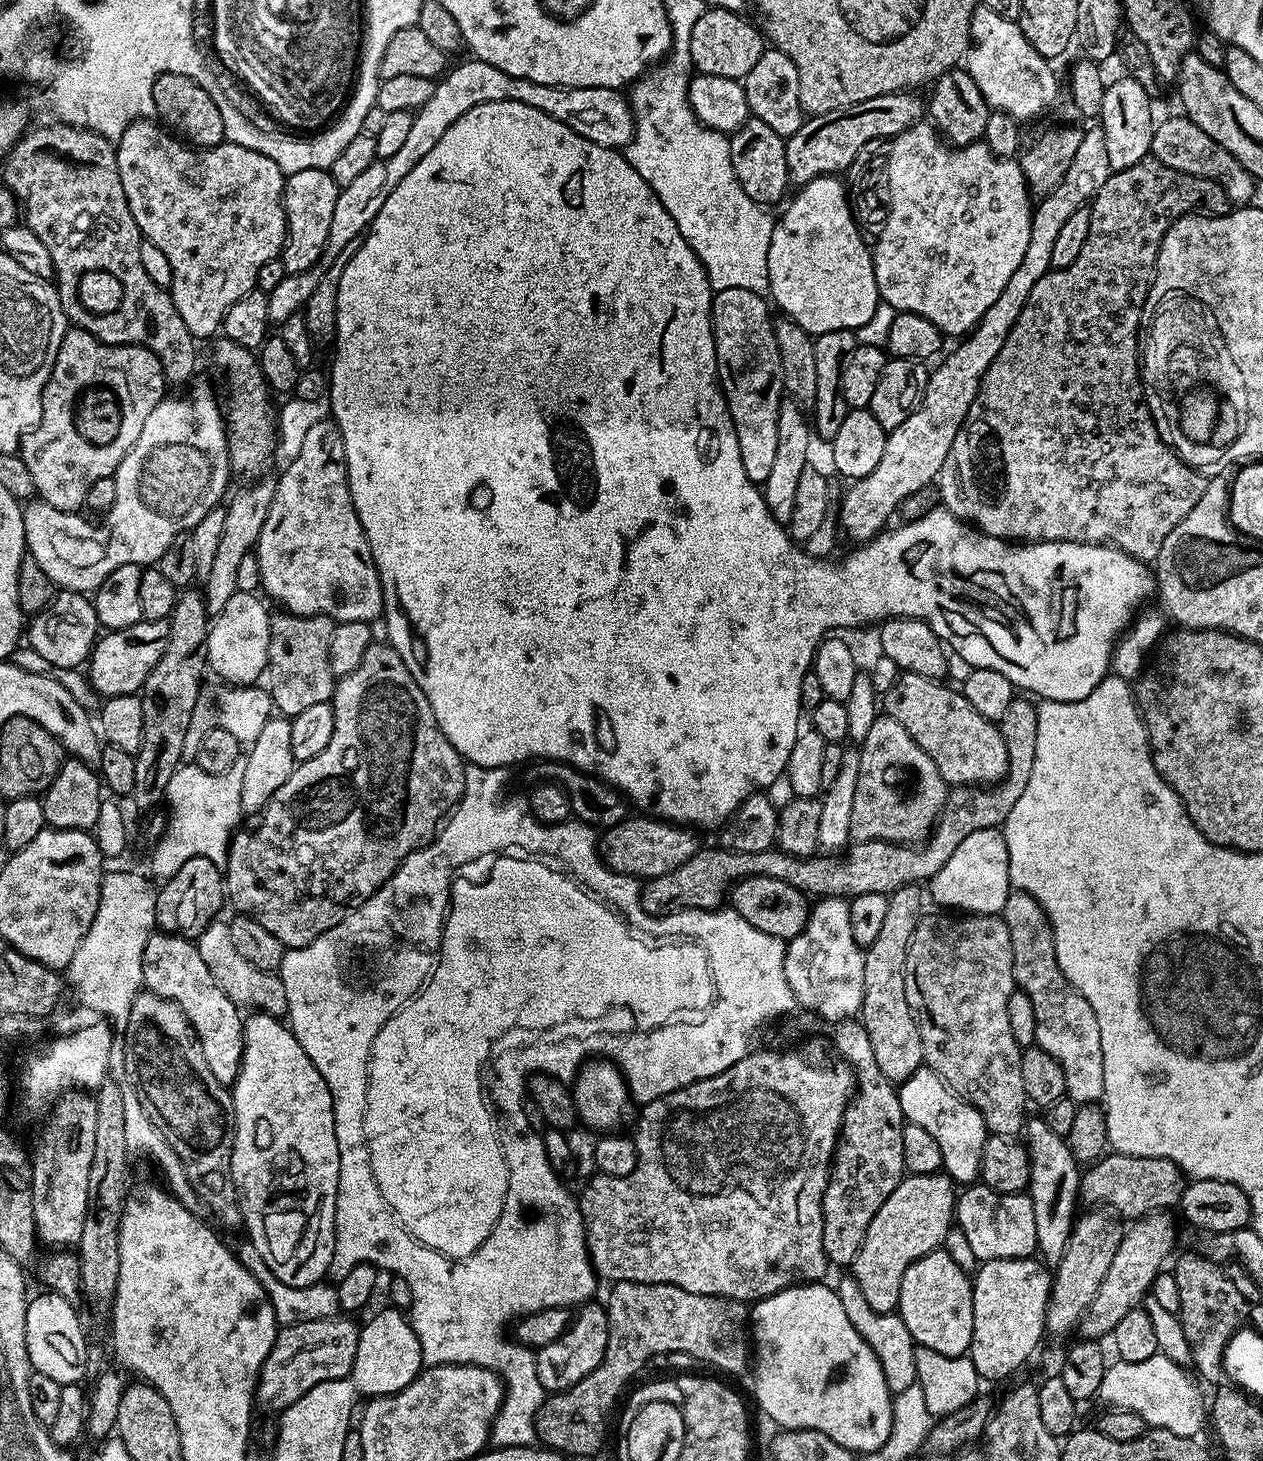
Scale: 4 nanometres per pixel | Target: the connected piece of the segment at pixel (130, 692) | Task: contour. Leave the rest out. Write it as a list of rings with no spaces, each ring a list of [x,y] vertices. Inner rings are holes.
[[[140,619],[134,626],[114,628],[105,631],[92,647],[92,654],[86,661],[88,680],[100,698],[109,696],[135,696],[143,688],[150,670],[158,666],[162,650],[168,641],[167,620]]]

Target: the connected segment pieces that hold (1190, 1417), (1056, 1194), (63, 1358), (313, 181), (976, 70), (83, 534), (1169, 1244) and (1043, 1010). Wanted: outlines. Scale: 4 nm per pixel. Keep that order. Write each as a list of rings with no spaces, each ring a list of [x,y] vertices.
[[[1159,1354],[1154,1358],[1146,1358],[1146,1362],[1117,1359],[1109,1363],[1104,1371],[1098,1396],[1105,1400],[1105,1405],[1138,1414],[1151,1427],[1165,1428],[1170,1430],[1170,1434],[1196,1438],[1201,1435],[1200,1427],[1206,1424],[1206,1400],[1200,1397],[1201,1385],[1184,1372],[1187,1371],[1181,1365]]]
[[[1043,1118],[1036,1120],[1029,1119],[1026,1124],[1026,1147],[1028,1150],[1028,1161],[1030,1162],[1030,1178],[1028,1179],[1027,1195],[1032,1197],[1032,1205],[1034,1206],[1034,1226],[1038,1226],[1038,1242],[1036,1243],[1039,1255],[1042,1257],[1043,1263],[1048,1266],[1055,1266],[1059,1263],[1064,1253],[1065,1245],[1072,1234],[1072,1226],[1077,1219],[1076,1204],[1080,1200],[1080,1178],[1082,1175],[1081,1165],[1076,1163],[1074,1154],[1070,1154],[1070,1146],[1067,1139],[1058,1134],[1054,1134],[1054,1130],[1050,1130],[1050,1126],[1046,1126]]]
[[[45,1291],[43,1295],[33,1295],[26,1310],[26,1346],[29,1362],[35,1371],[54,1378],[54,1382],[62,1385],[80,1384],[88,1368],[89,1337],[84,1337],[84,1328],[72,1309],[73,1301],[50,1291]]]
[[[326,168],[287,173],[284,181],[284,217],[288,236],[284,240],[282,253],[285,273],[301,272],[320,261],[326,237],[330,234],[334,202],[338,201],[340,189],[341,185],[334,182],[331,171]]]
[[[978,6],[970,22],[968,51],[966,53],[966,70],[974,82],[978,82],[978,90],[982,90],[982,98],[986,98],[989,109],[1005,112],[1018,122],[1032,120],[1040,116],[1056,100],[1056,76],[1052,73],[1053,66],[1042,54],[1026,40],[1017,21],[1002,18],[1002,14],[994,14],[994,10]]]
[[[195,384],[191,385],[193,388],[188,400],[169,395],[160,400],[154,410],[150,410],[142,426],[142,434],[138,434],[138,442],[130,446],[116,471],[116,501],[106,512],[108,528],[95,528],[80,514],[63,512],[39,498],[33,498],[23,505],[27,555],[32,556],[42,570],[46,570],[57,589],[92,594],[102,586],[102,582],[106,582],[110,574],[114,574],[114,570],[118,570],[118,566],[155,565],[162,554],[166,554],[166,546],[170,546],[176,536],[191,533],[198,522],[206,518],[208,511],[217,507],[224,495],[229,495],[228,480],[231,481],[233,475],[232,467],[228,464],[228,433],[222,404],[217,393],[215,396],[206,385]]]
[[[1167,1211],[1151,1212],[1142,1216],[1125,1231],[1124,1241],[1118,1246],[1118,1254],[1114,1254],[1114,1262],[1110,1270],[1106,1270],[1106,1278],[1102,1278],[1102,1286],[1098,1286],[1098,1294],[1094,1302],[1090,1302],[1088,1311],[1078,1325],[1078,1332],[1084,1338],[1107,1337],[1149,1295],[1154,1278],[1165,1267],[1164,1259],[1172,1252],[1176,1244],[1176,1224]]]
[[[1015,890],[1008,893],[1002,915],[1010,930],[1017,989],[1024,992],[1030,1002],[1034,1002],[1035,1047],[1046,1050],[1046,1054],[1062,1066],[1066,1074],[1067,1099],[1078,1106],[1103,1101],[1102,1033],[1098,1031],[1098,1018],[1094,1018],[1090,1002],[1078,994],[1076,987],[1065,978],[1058,966],[1048,915],[1034,897]]]

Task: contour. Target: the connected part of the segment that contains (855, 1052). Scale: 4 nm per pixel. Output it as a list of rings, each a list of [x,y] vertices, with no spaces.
[[[855,1019],[843,1021],[833,1034],[839,1059],[852,1067],[856,1086],[836,1141],[832,1172],[824,1191],[824,1252],[833,1265],[851,1265],[866,1238],[870,1218],[878,1214],[882,1202],[900,1185],[906,1175],[902,1158],[902,1134],[906,1123],[897,1085],[882,1074],[870,1046],[870,1034]]]

